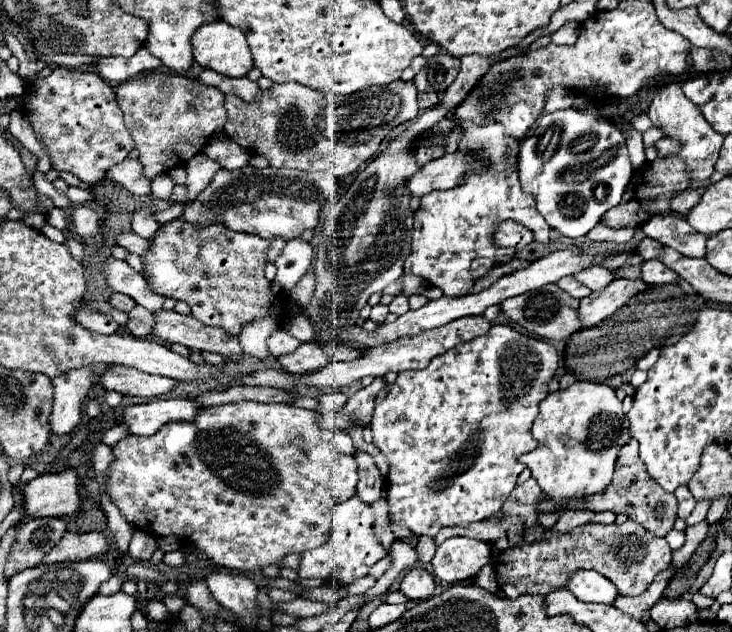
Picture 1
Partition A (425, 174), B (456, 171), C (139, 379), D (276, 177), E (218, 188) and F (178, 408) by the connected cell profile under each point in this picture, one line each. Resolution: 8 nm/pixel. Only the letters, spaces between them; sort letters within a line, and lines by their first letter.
A B
C
D E
F

